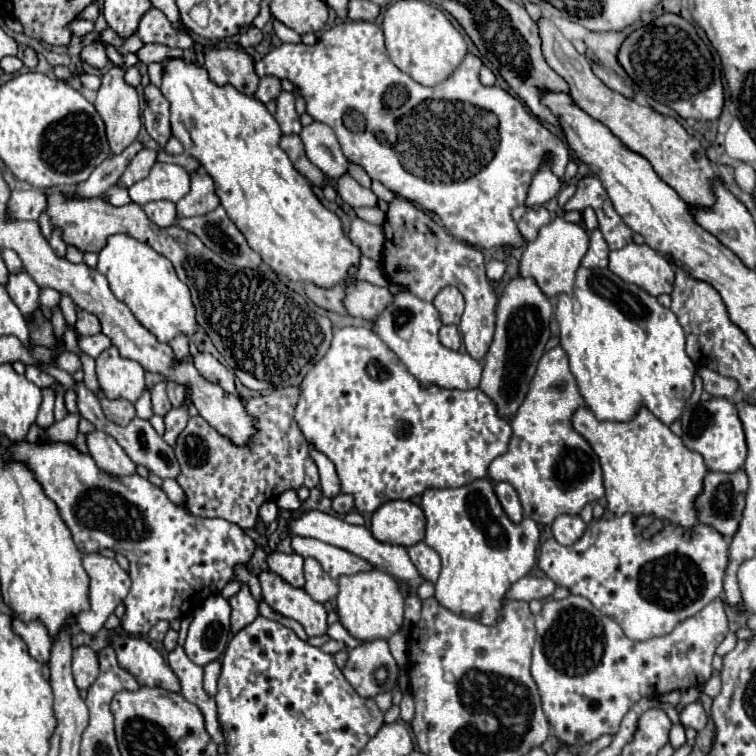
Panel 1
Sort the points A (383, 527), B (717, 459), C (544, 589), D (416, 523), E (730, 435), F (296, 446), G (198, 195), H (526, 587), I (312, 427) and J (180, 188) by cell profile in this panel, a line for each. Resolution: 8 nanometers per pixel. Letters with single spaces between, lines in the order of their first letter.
A D
B E
C H
F
G
I
J

